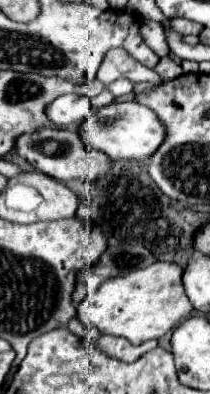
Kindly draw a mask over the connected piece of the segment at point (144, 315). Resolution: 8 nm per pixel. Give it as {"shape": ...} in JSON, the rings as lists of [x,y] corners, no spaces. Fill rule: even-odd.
{"shape":[[[154,262],[152,266],[148,266],[144,270],[134,270],[134,272],[126,274],[126,276],[116,276],[114,280],[104,280],[98,286],[96,292],[92,292],[86,300],[82,300],[78,304],[78,318],[90,330],[100,330],[102,334],[110,334],[110,336],[122,336],[130,344],[138,346],[138,344],[142,344],[146,340],[160,338],[160,336],[168,334],[182,320],[186,320],[190,316],[192,304],[190,304],[188,296],[182,296],[182,294],[184,294],[184,288],[182,288],[182,266],[176,266],[172,262]]]}

